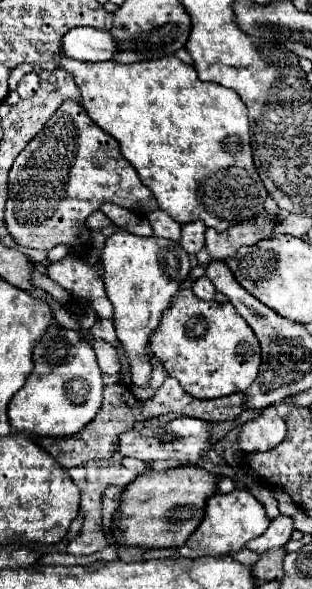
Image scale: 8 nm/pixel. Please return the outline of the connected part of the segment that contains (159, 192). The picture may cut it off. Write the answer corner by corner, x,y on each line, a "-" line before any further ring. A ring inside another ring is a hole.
176,55
158,57
142,63
82,63
70,57
62,59
62,67
74,75
82,93
82,107
88,117
118,139
122,155
136,167
142,183
154,193
158,207
176,223
204,221
206,227
226,231
234,223
248,221
264,211
266,189
256,173
246,105
236,91
216,83
202,83
192,65
182,63

